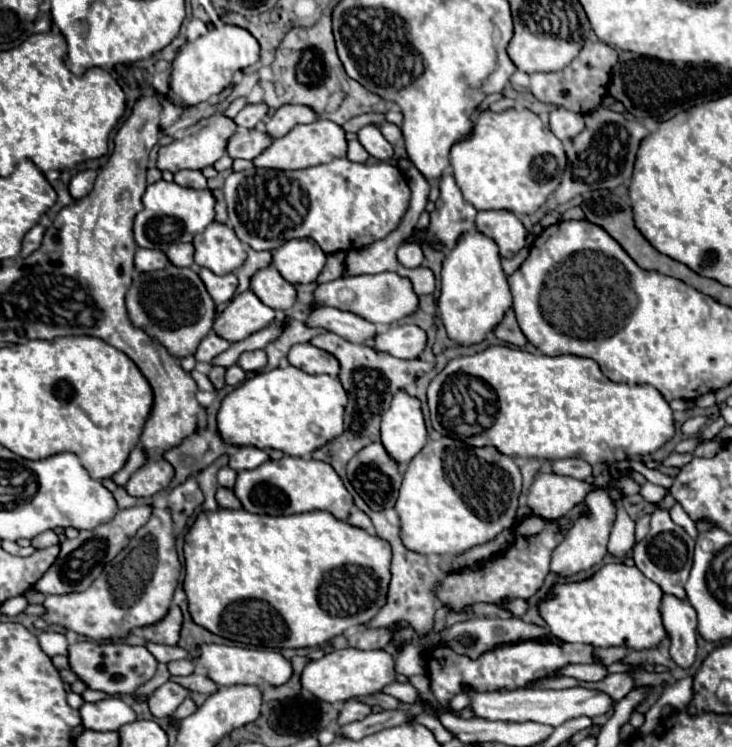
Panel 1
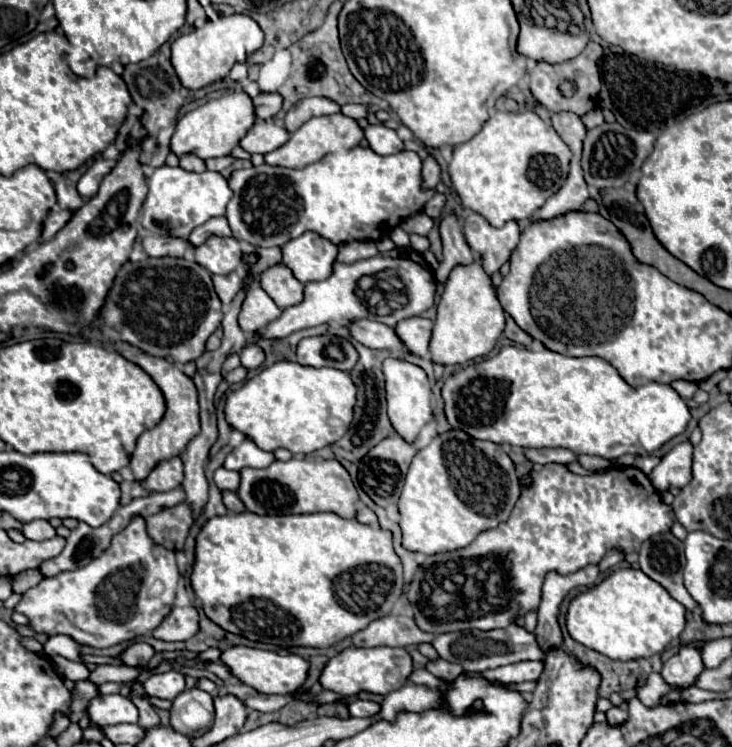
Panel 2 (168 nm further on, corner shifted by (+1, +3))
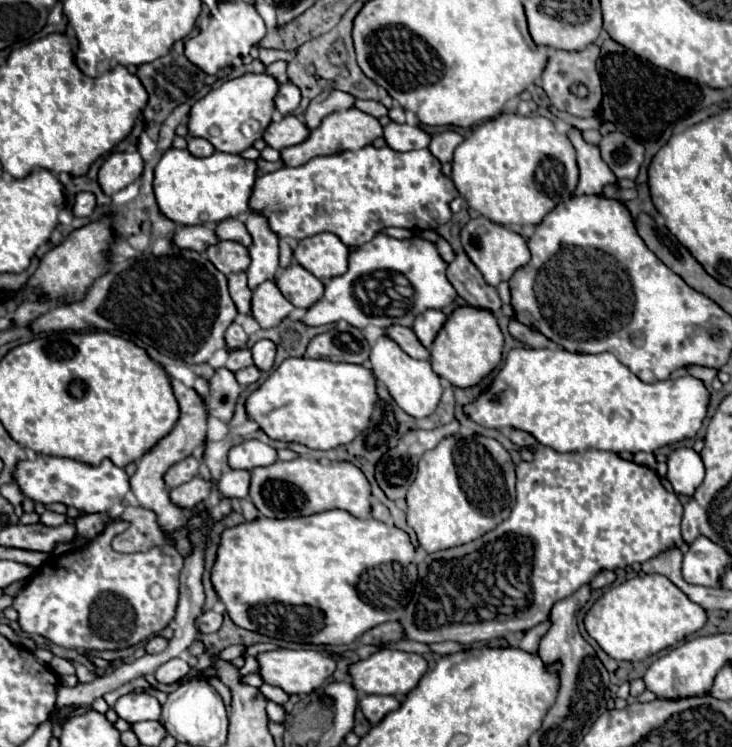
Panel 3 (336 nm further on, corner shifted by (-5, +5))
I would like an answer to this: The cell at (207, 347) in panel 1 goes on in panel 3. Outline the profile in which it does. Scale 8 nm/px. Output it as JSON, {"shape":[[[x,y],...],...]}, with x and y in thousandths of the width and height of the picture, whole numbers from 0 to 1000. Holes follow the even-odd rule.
{"shape":[[[318,431],[307,444],[307,455],[310,455],[310,466],[321,469],[321,466],[335,466],[340,450],[335,447],[335,442],[324,431]]]}

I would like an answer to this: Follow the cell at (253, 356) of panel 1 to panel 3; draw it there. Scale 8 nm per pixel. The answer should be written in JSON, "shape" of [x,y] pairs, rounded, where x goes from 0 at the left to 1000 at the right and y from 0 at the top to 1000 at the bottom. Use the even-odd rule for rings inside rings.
{"shape":[[[354,455],[346,466],[346,482],[348,482],[348,490],[359,498],[370,495],[373,487],[376,487],[376,461],[370,455]]]}

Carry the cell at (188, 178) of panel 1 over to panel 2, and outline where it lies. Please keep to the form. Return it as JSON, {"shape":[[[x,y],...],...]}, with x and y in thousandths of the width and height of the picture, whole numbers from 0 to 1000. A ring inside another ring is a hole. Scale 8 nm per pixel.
{"shape":[[[250,206],[245,212],[245,222],[258,230],[280,230],[280,217],[264,206]]]}

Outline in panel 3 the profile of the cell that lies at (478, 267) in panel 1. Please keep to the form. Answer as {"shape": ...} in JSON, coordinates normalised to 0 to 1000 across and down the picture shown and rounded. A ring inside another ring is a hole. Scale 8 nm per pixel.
{"shape":[[[624,412],[597,447],[589,463],[589,490],[592,498],[608,506],[616,517],[643,519],[654,514],[663,503],[668,503],[684,485],[687,469],[687,447],[676,423],[668,415],[654,412]]]}

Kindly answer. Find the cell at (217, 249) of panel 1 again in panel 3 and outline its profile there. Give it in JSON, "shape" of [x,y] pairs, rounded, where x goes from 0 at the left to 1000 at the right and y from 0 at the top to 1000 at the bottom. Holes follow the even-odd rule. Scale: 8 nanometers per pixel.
{"shape":[[[296,324],[294,329],[283,332],[283,343],[305,367],[332,364],[340,359],[343,351],[337,332],[324,324]]]}

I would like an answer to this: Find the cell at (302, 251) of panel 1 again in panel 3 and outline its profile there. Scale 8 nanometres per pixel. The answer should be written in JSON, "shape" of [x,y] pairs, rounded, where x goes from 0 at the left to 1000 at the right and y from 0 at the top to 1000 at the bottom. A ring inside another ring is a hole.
{"shape":[[[441,311],[408,321],[400,335],[400,343],[428,369],[433,369],[436,375],[447,375],[474,364],[477,332],[458,313]]]}

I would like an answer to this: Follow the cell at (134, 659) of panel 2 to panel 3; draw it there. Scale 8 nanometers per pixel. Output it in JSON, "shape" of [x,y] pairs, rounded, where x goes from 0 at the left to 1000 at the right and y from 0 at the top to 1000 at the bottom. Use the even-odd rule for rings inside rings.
{"shape":[[[209,851],[209,854],[201,859],[201,865],[198,865],[198,870],[201,870],[204,876],[223,873],[225,867],[228,867],[228,854],[223,854],[223,851]]]}

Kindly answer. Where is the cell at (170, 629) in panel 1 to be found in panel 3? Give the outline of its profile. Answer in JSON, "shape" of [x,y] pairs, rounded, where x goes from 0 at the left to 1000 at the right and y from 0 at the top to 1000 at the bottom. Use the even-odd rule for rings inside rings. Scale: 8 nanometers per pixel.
{"shape":[[[286,817],[286,819],[277,819],[272,827],[269,827],[269,841],[275,849],[288,849],[288,846],[296,846],[305,835],[305,822],[296,822],[294,817]]]}

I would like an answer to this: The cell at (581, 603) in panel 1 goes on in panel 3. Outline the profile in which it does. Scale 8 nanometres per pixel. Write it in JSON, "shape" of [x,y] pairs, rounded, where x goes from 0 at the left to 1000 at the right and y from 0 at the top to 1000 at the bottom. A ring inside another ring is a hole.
{"shape":[[[903,768],[870,771],[837,784],[799,825],[805,851],[840,884],[881,884],[958,843],[963,833],[966,819]]]}

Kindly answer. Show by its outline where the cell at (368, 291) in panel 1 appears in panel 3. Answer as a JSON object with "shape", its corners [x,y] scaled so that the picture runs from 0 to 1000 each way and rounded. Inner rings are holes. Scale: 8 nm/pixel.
{"shape":[[[515,313],[510,321],[477,340],[477,361],[471,367],[441,378],[441,399],[428,407],[411,428],[422,436],[474,428],[480,436],[493,442],[504,434],[518,439],[540,434],[564,436],[570,420],[583,412],[608,412],[622,402],[624,391],[608,369],[611,356],[613,353],[600,343],[597,329],[575,316],[542,321]]]}

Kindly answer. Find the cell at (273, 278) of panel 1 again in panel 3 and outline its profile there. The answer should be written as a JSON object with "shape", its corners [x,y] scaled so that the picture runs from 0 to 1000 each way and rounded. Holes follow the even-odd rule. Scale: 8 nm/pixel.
{"shape":[[[406,351],[389,359],[376,378],[400,410],[428,410],[441,396],[441,378]]]}

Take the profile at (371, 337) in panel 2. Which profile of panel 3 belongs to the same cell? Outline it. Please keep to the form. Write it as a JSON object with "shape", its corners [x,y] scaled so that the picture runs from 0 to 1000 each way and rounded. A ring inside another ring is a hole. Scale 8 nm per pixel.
{"shape":[[[534,436],[529,442],[529,447],[548,463],[551,471],[556,471],[559,477],[570,479],[570,482],[586,482],[589,474],[583,466],[578,466],[578,461],[572,458],[572,452],[567,450],[567,444],[561,439],[553,436]]]}

